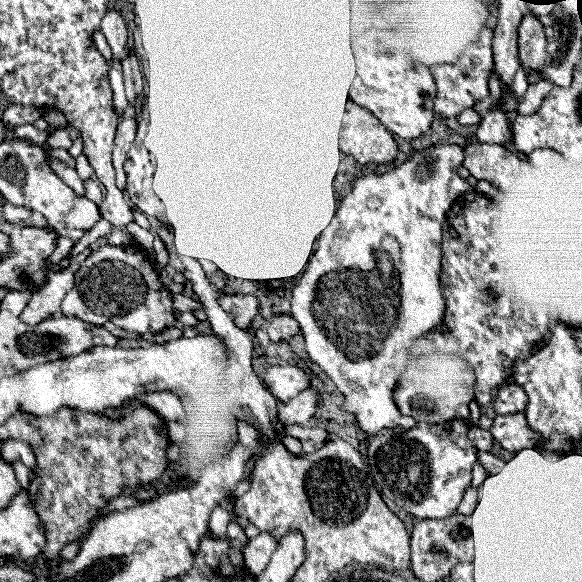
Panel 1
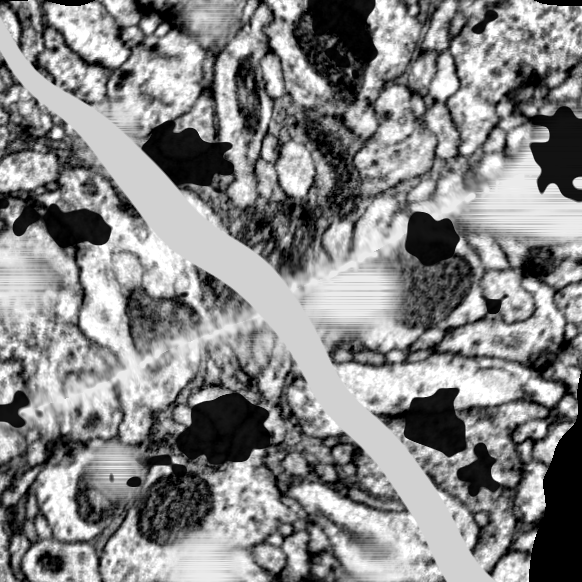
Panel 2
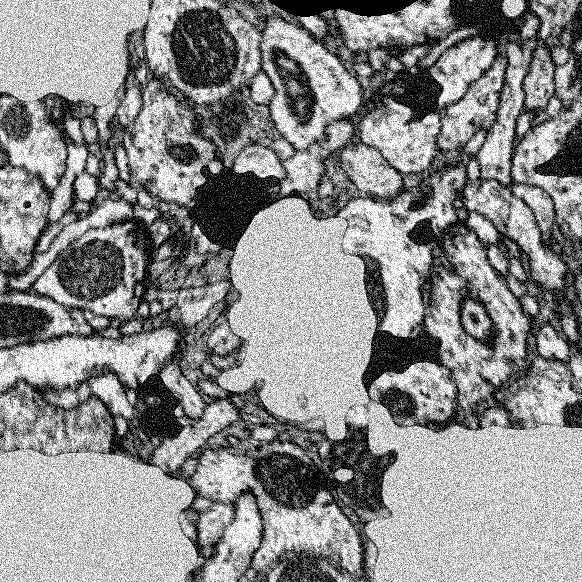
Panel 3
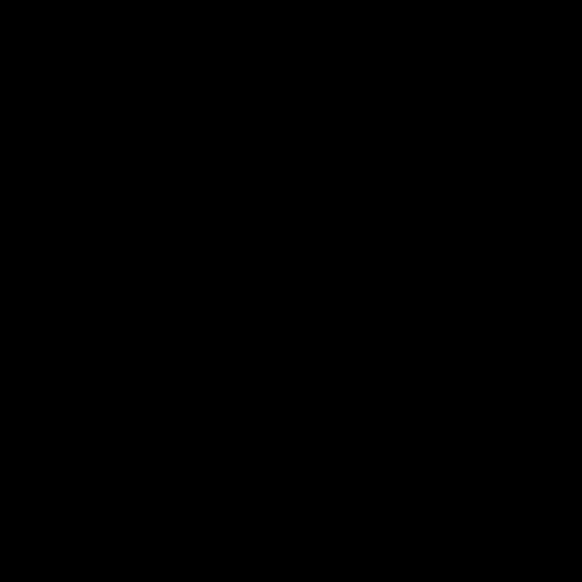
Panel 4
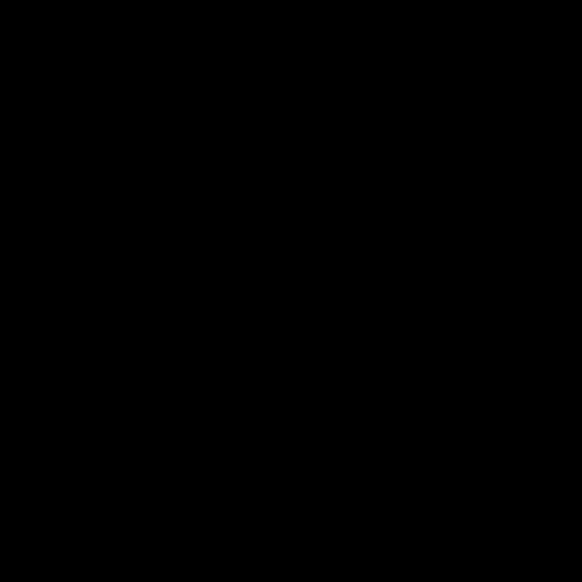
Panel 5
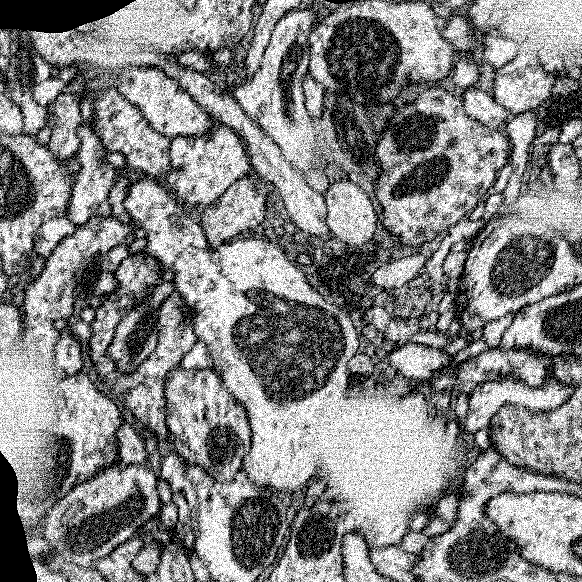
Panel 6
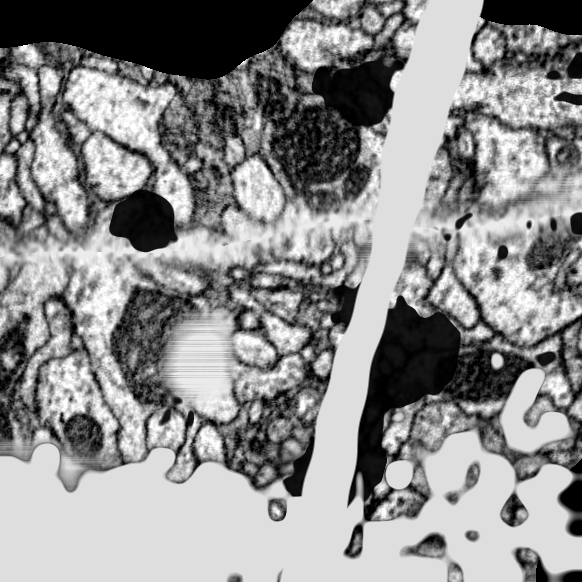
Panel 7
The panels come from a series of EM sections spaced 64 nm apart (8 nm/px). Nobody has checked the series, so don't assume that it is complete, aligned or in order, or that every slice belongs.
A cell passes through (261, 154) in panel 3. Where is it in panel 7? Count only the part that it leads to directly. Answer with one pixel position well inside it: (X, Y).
(254, 188)

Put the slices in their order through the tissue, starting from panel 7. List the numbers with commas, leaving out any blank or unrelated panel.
7, 6, 3, 1, 2

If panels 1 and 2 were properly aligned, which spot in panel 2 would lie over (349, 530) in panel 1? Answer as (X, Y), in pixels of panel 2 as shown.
(158, 546)

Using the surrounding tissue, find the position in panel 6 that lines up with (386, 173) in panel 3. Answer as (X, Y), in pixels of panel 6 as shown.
(227, 204)

